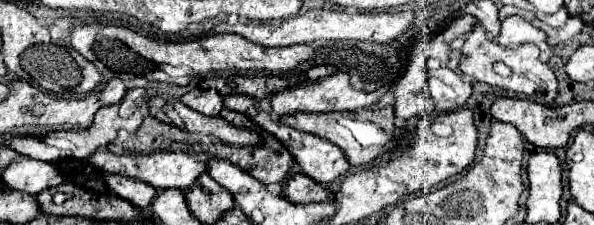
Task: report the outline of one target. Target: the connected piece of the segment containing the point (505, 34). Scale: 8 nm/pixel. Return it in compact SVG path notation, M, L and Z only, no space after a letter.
M507 17L501 21L501 31L497 35L499 45L505 47L515 47L521 43L533 43L539 47L539 57L541 61L547 61L551 55L551 47L545 43L545 33L533 27L529 21L523 17Z

